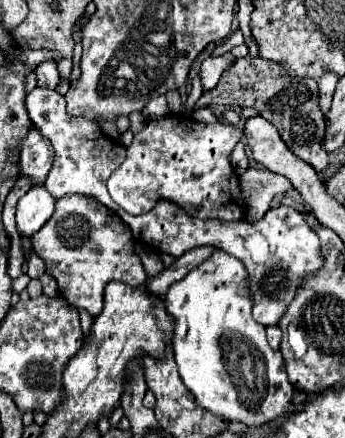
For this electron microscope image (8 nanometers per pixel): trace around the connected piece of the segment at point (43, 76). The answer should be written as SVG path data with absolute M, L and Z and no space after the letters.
M43 60L35 68L37 80L41 88L55 88L59 84L59 72L57 72L57 62L55 60Z

